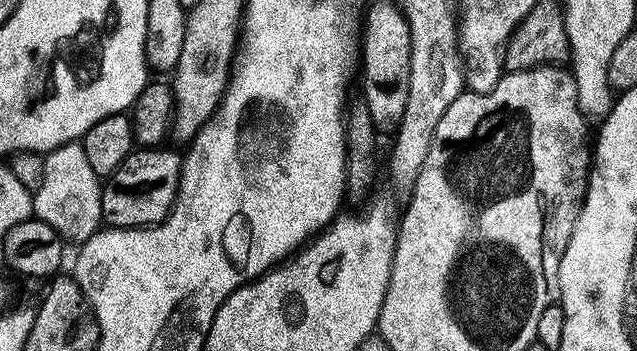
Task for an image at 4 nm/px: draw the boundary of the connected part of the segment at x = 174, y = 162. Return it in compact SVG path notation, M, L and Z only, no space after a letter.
M132 148L131 153L106 178L102 186L103 219L108 226L117 229L141 229L149 225L160 225L175 205L179 193L179 176L183 170L183 157L175 154L174 148Z

